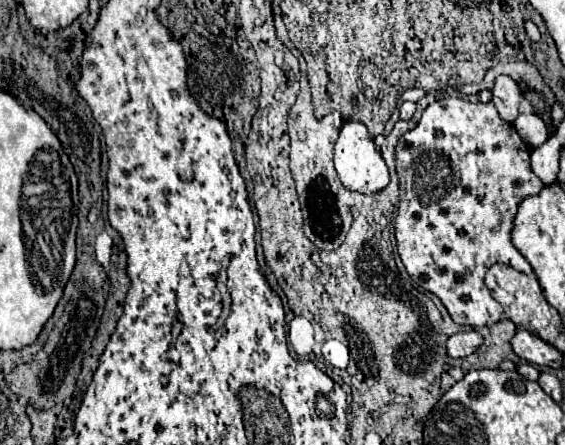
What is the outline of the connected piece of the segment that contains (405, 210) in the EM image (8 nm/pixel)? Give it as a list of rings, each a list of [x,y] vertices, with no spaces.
[[[445,97],[431,103],[423,111],[417,127],[399,139],[397,175],[401,181],[401,195],[395,219],[395,239],[407,273],[423,289],[443,301],[455,323],[469,327],[495,325],[503,315],[503,307],[483,283],[487,269],[495,263],[503,263],[521,269],[525,275],[533,273],[531,265],[511,243],[511,227],[519,201],[527,195],[537,195],[543,189],[541,179],[531,171],[529,147],[513,125],[499,117],[493,103],[469,103],[459,97]]]

